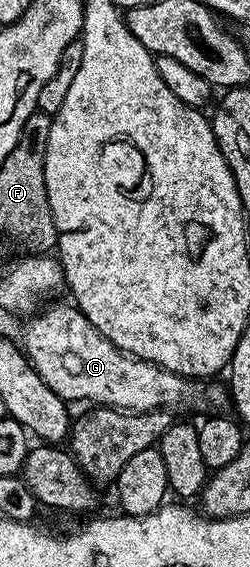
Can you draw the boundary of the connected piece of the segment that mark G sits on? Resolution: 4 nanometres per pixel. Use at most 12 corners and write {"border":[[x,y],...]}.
{"border":[[75,304],[22,349],[69,404],[220,416],[230,390],[124,354]]}

